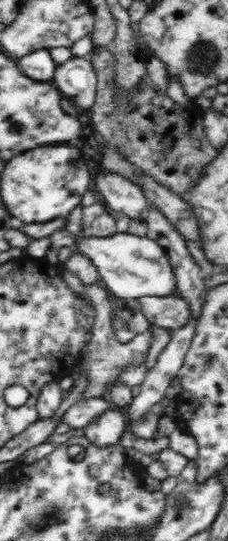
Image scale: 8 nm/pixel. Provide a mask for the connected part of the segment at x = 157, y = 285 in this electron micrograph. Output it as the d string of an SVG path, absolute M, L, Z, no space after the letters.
M78 205L76 209L73 209L69 214L68 217L64 215L63 217L68 219L66 221L66 230L70 232L70 234L76 235L76 248L74 251L82 252L82 254L88 256L90 260L92 260L92 263L98 268L98 273L100 274L100 283L104 285L106 288L109 289L116 297L122 297L122 299L138 299L140 297L146 297L146 296L154 296L154 297L172 297L174 295L174 289L177 289L176 287L176 276L174 276L174 270L172 270L172 264L170 264L170 260L168 260L168 254L166 254L166 250L162 249L156 241L153 239L150 239L149 237L138 237L132 234L129 234L128 232L121 232L118 233L114 236L110 237L94 237L93 235L90 234L89 230L82 231L82 226L80 221L82 221L82 216L83 216L83 206Z

